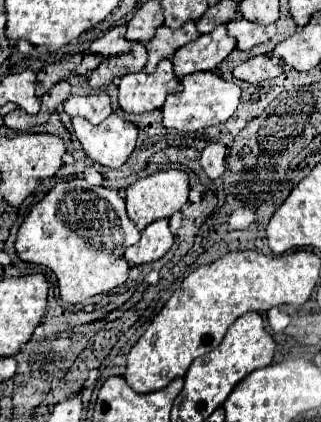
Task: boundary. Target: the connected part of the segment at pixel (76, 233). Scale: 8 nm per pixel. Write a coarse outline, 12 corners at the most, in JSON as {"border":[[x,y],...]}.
{"border":[[56,184],[18,230],[82,304],[128,280],[140,230],[116,190]]}

